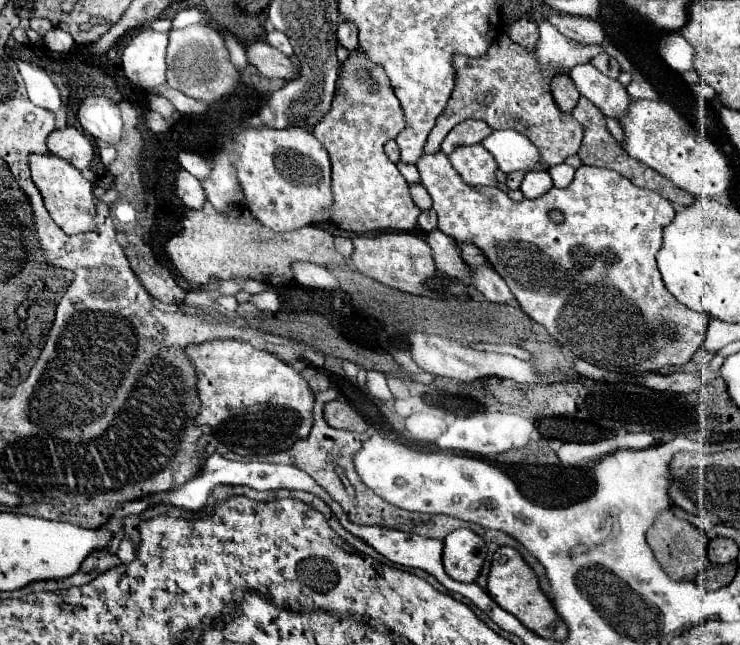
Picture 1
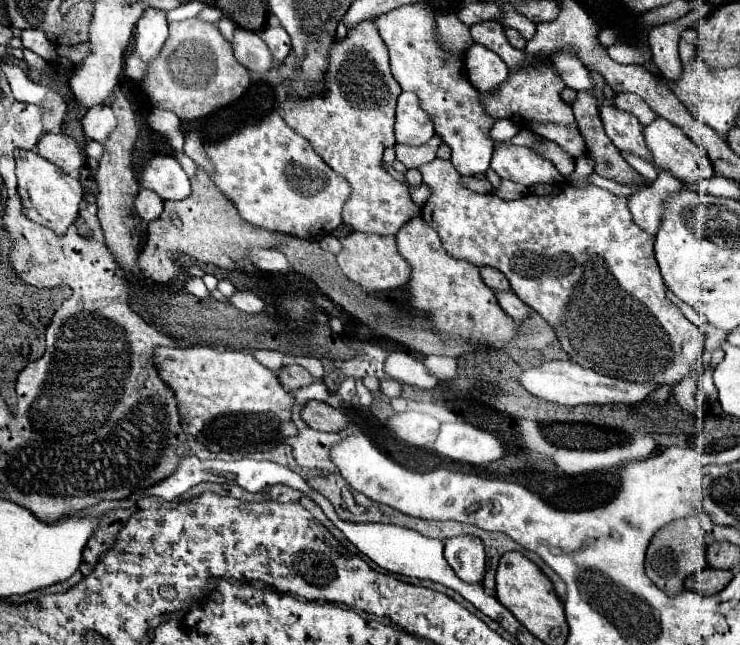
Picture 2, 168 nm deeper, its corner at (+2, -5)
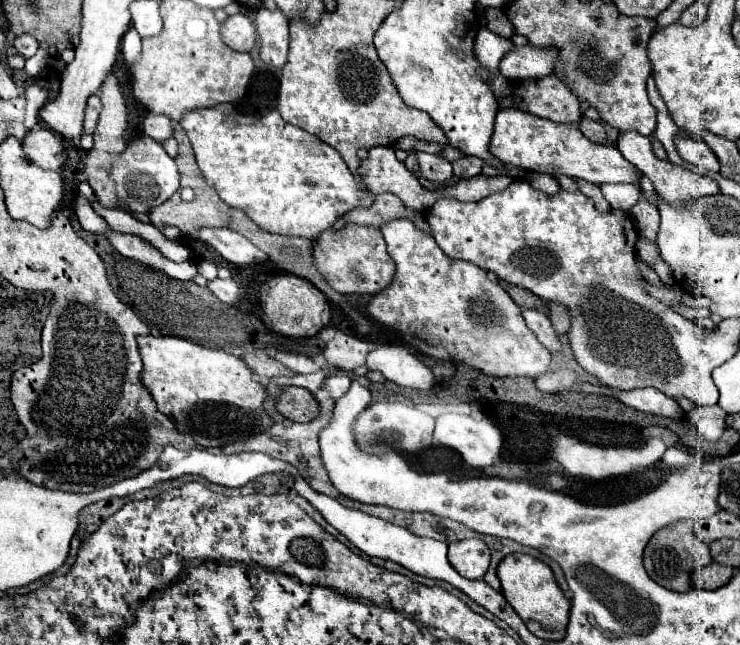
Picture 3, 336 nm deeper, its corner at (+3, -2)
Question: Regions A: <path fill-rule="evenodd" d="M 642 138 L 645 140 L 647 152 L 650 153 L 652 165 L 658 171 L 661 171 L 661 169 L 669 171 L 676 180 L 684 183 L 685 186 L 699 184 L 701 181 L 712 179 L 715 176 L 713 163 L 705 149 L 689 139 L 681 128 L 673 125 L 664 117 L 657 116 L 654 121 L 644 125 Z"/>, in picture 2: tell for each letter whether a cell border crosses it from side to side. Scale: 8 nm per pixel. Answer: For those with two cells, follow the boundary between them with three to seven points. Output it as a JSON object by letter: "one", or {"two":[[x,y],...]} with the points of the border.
{"A":"one"}

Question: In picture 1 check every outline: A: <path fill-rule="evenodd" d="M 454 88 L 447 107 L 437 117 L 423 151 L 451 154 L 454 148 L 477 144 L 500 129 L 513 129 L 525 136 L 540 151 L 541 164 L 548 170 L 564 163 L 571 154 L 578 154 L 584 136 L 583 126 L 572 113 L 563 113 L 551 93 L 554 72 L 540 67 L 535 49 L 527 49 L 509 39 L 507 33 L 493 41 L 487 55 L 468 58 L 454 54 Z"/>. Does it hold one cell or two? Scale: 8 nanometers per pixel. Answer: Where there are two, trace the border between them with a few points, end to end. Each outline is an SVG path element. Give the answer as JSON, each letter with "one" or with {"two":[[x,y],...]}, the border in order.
{"A":{"two":[[493,130],[482,119],[463,119],[446,134],[440,144],[440,150]]}}

